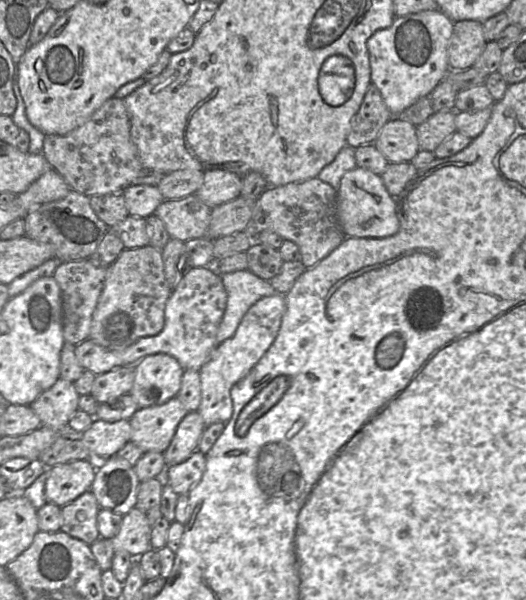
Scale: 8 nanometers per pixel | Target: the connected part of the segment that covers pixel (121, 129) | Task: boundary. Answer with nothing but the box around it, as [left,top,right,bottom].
[42,96,144,197]

